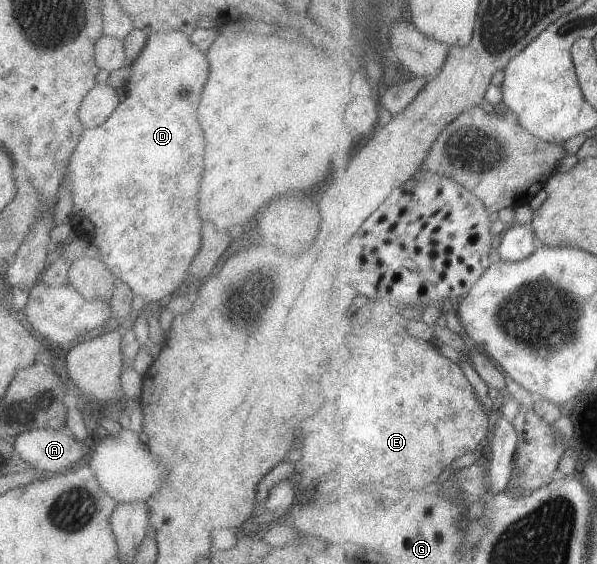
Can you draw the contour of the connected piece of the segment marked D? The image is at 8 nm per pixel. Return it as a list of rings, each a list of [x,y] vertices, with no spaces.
[[[164,31],[164,33],[152,33],[146,39],[146,43],[144,43],[144,47],[142,47],[142,51],[138,53],[138,57],[132,61],[130,64],[130,77],[128,77],[128,81],[126,81],[126,85],[122,87],[122,91],[125,93],[124,99],[118,103],[118,107],[108,115],[108,119],[104,121],[101,125],[98,125],[96,128],[88,129],[84,128],[84,131],[80,133],[80,141],[76,141],[76,147],[74,147],[74,153],[70,155],[70,159],[68,159],[68,163],[66,163],[66,173],[62,179],[66,176],[67,184],[70,187],[71,191],[71,200],[72,200],[72,209],[74,209],[74,213],[76,213],[76,217],[86,217],[92,225],[96,225],[96,229],[98,229],[98,233],[106,233],[106,237],[100,237],[100,243],[102,243],[102,239],[104,239],[104,243],[108,243],[108,251],[100,251],[100,256],[98,260],[109,269],[109,271],[115,276],[115,278],[122,283],[126,284],[133,295],[140,295],[140,297],[144,297],[148,302],[146,306],[144,306],[144,310],[142,312],[148,313],[152,308],[159,306],[165,299],[167,299],[180,285],[183,285],[186,281],[188,281],[188,275],[186,271],[188,270],[188,265],[190,265],[190,261],[192,261],[192,257],[196,255],[196,251],[198,251],[198,247],[200,247],[200,219],[198,219],[198,185],[200,185],[200,177],[202,177],[202,165],[204,165],[204,137],[202,137],[202,131],[200,131],[200,125],[198,125],[198,119],[196,119],[196,107],[198,107],[198,101],[200,101],[200,91],[202,91],[202,87],[204,87],[204,83],[206,83],[206,75],[208,75],[208,63],[206,63],[206,55],[204,53],[200,53],[190,41],[188,41],[188,37],[186,35],[182,35],[180,31]]]

